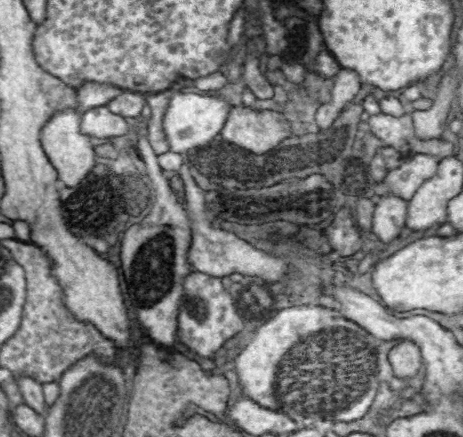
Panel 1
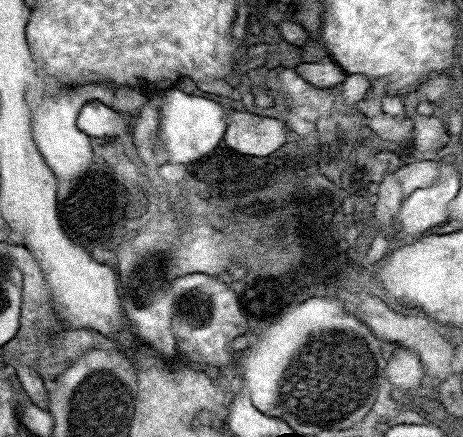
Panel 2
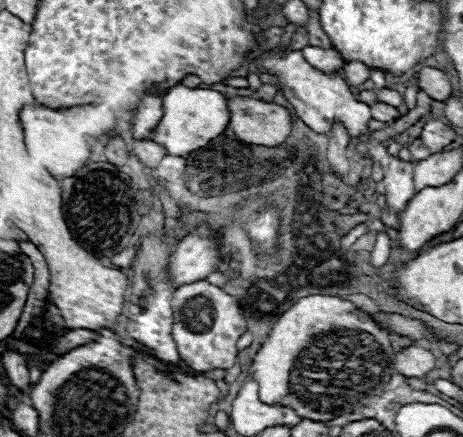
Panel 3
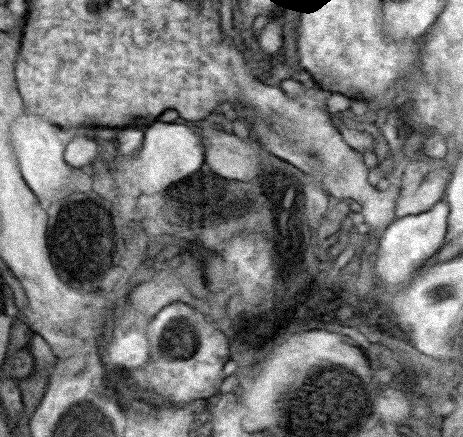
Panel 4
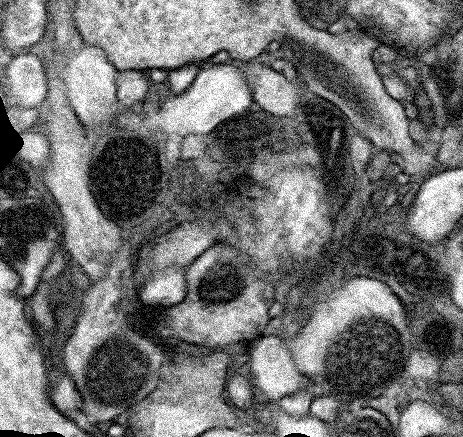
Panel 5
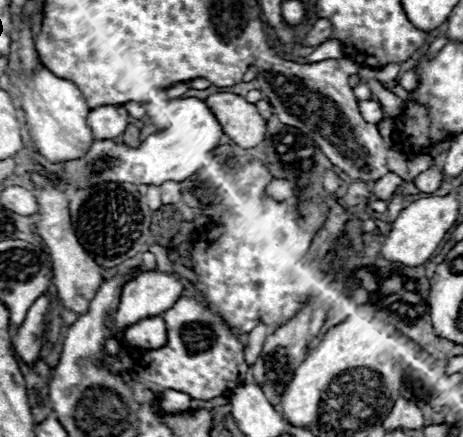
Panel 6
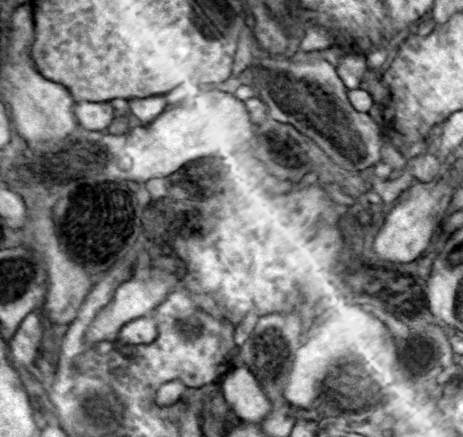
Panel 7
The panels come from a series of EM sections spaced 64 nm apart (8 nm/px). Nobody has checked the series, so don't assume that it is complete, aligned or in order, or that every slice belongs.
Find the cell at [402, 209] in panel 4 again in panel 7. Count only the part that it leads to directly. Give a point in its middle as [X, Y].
[458, 127]

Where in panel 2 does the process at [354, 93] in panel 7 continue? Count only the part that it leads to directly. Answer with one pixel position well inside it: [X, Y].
[396, 130]

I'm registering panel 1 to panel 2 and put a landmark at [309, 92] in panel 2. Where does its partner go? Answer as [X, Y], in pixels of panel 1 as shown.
[306, 82]

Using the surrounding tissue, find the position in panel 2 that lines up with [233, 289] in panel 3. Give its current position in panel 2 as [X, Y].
[236, 284]

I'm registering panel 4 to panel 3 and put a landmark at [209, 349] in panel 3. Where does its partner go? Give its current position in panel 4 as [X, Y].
[190, 375]

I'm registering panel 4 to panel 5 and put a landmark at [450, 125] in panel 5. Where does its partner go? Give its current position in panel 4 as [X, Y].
[410, 168]

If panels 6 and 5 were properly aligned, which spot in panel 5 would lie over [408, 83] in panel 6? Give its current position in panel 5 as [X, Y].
[427, 59]

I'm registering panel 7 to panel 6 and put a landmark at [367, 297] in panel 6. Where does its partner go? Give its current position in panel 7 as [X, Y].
[363, 288]

